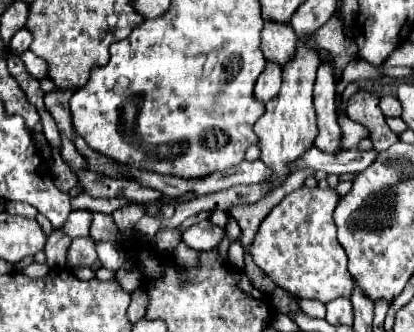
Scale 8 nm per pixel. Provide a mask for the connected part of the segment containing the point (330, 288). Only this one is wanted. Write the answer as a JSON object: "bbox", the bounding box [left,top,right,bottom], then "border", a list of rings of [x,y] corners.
{"bbox":[250,188,352,304],"border":[[[306,188],[288,194],[272,212],[262,220],[252,244],[250,254],[254,264],[274,280],[276,286],[286,288],[301,299],[318,300],[327,304],[338,296],[350,296],[352,278],[346,266],[346,252],[336,240],[336,226],[332,212],[338,204],[332,188]]]}

